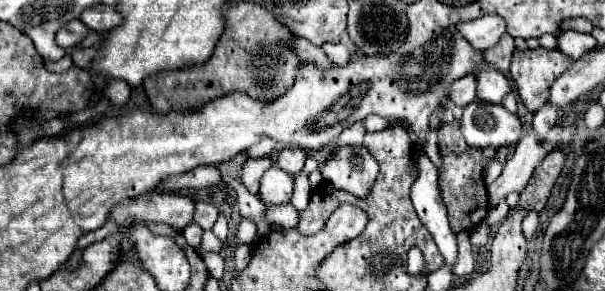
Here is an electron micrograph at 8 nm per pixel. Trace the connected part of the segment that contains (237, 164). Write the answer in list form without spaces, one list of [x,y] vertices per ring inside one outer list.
[[[242,152],[242,154],[238,154],[238,158],[232,158],[230,162],[222,162],[222,166],[216,166],[220,170],[224,186],[228,186],[240,194],[246,194],[244,184],[240,180],[240,170],[242,170],[246,160],[248,160],[248,152]]]

